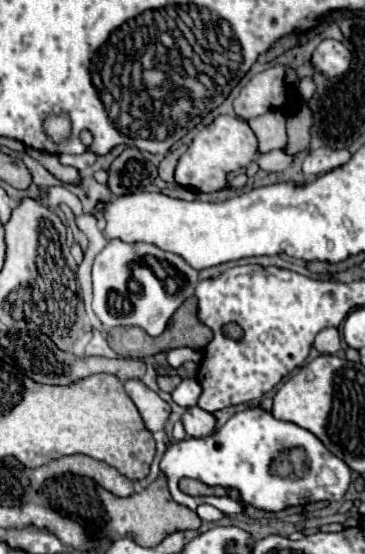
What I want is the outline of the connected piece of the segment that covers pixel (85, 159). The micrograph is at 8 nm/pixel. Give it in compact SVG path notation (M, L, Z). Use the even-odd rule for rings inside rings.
M86 151L82 155L58 155L58 159L60 159L62 165L72 165L72 167L76 167L76 169L82 171L82 169L88 169L88 167L94 165L96 155L90 153L90 151Z

